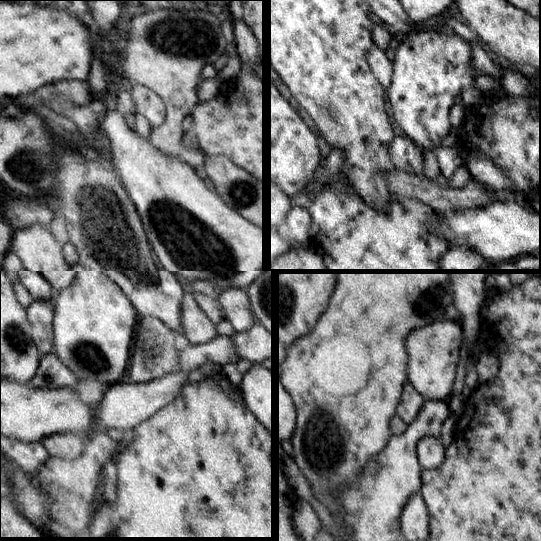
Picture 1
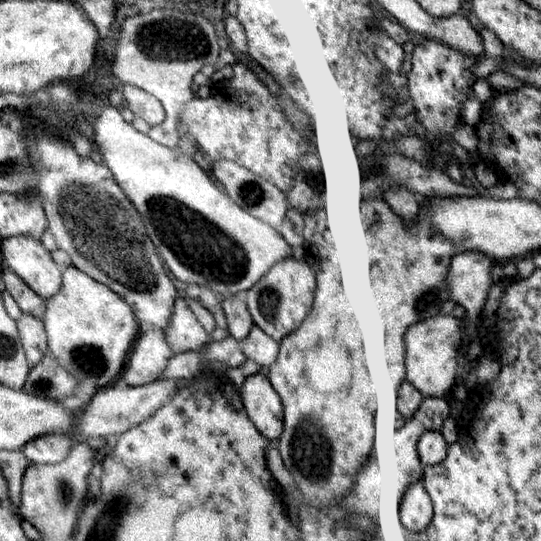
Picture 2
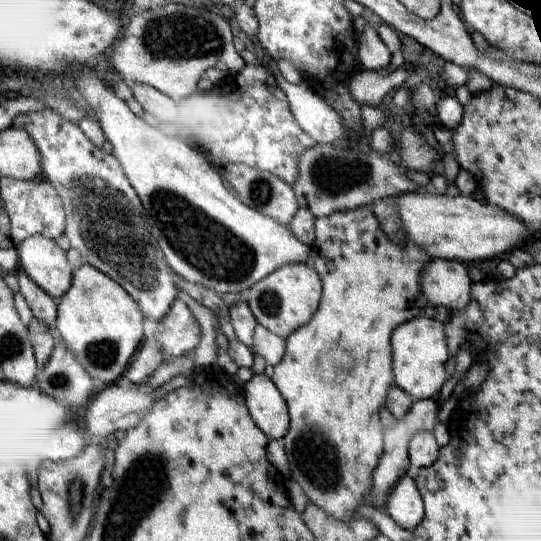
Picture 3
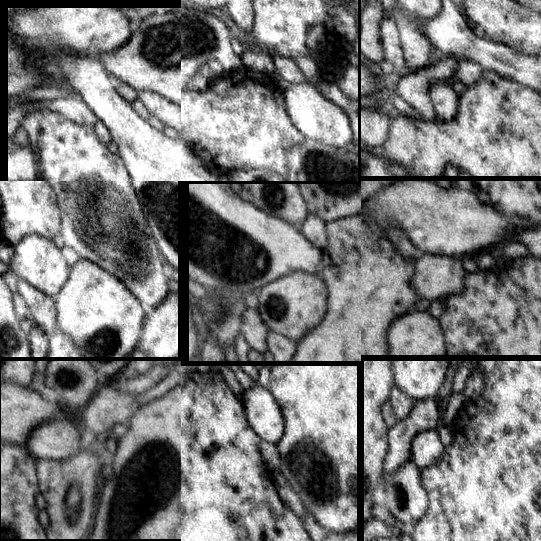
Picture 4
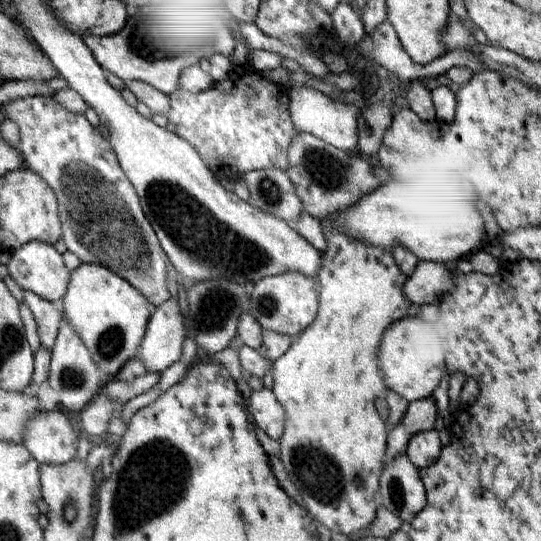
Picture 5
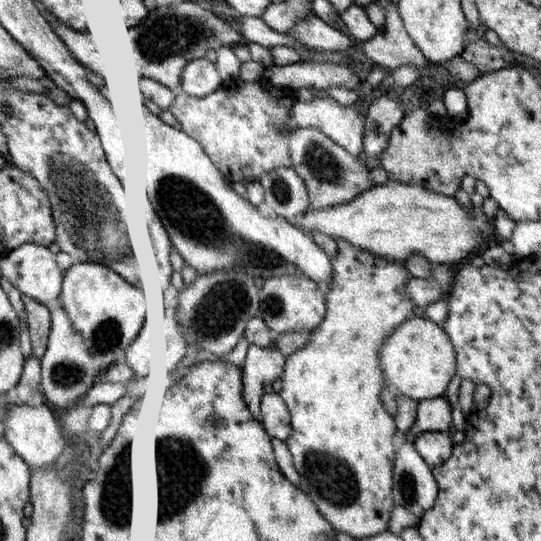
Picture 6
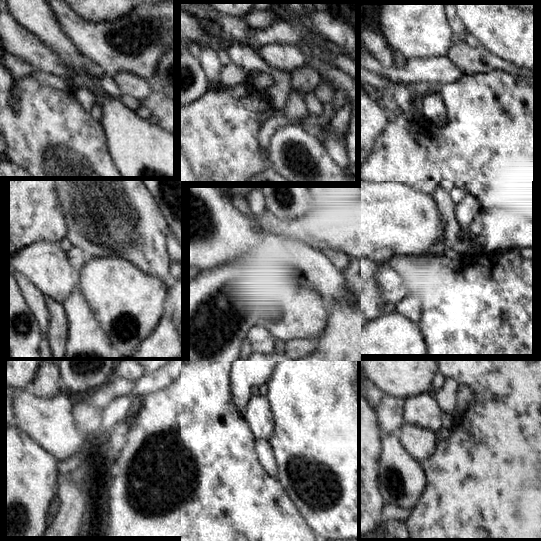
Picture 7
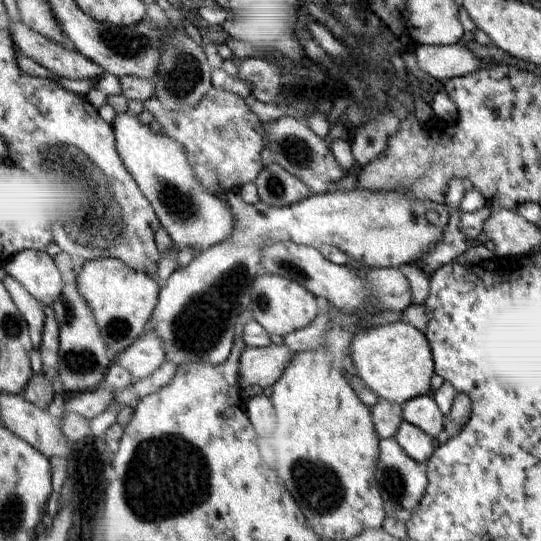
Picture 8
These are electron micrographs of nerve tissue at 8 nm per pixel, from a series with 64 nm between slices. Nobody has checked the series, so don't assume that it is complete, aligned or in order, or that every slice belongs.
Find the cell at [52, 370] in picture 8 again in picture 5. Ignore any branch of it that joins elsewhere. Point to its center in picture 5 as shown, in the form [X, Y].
[48, 316]

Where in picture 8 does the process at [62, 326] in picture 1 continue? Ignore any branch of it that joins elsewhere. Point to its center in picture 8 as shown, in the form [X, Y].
[121, 302]

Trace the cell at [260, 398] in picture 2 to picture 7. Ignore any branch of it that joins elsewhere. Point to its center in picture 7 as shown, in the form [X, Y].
[258, 414]

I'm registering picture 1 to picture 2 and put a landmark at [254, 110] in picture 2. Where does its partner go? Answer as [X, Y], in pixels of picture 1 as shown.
[256, 107]

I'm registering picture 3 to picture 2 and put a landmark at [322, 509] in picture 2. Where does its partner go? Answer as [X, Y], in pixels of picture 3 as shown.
[327, 508]

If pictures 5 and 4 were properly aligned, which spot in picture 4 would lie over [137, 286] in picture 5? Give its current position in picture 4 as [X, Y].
[134, 282]

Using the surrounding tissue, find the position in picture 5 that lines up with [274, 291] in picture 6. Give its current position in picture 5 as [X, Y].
[267, 291]

